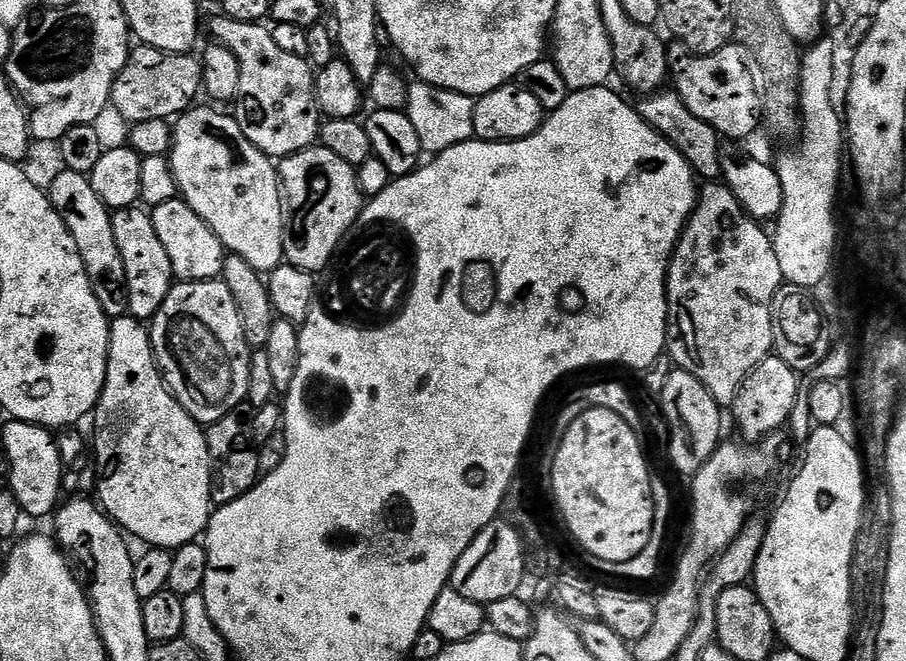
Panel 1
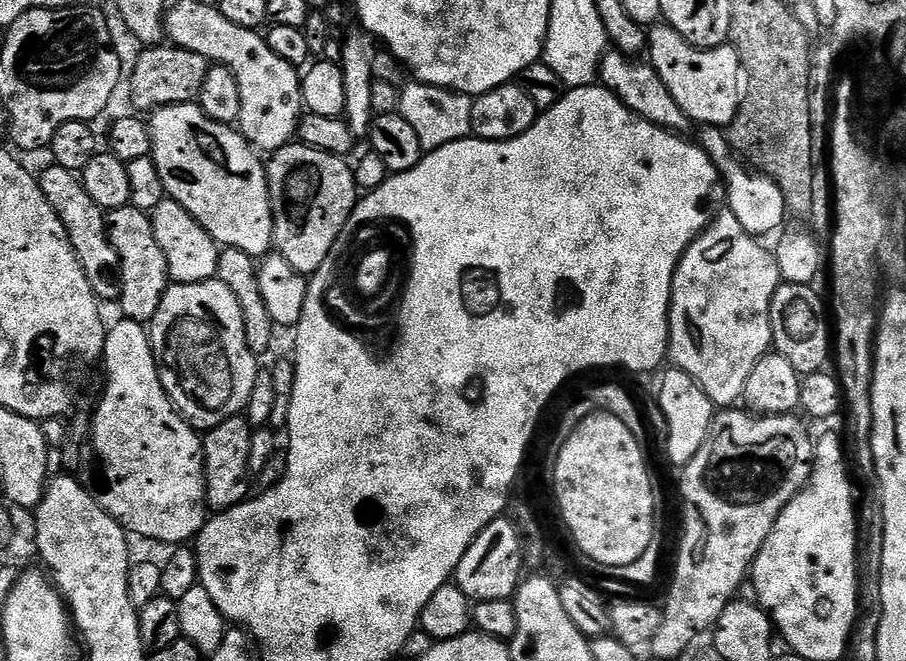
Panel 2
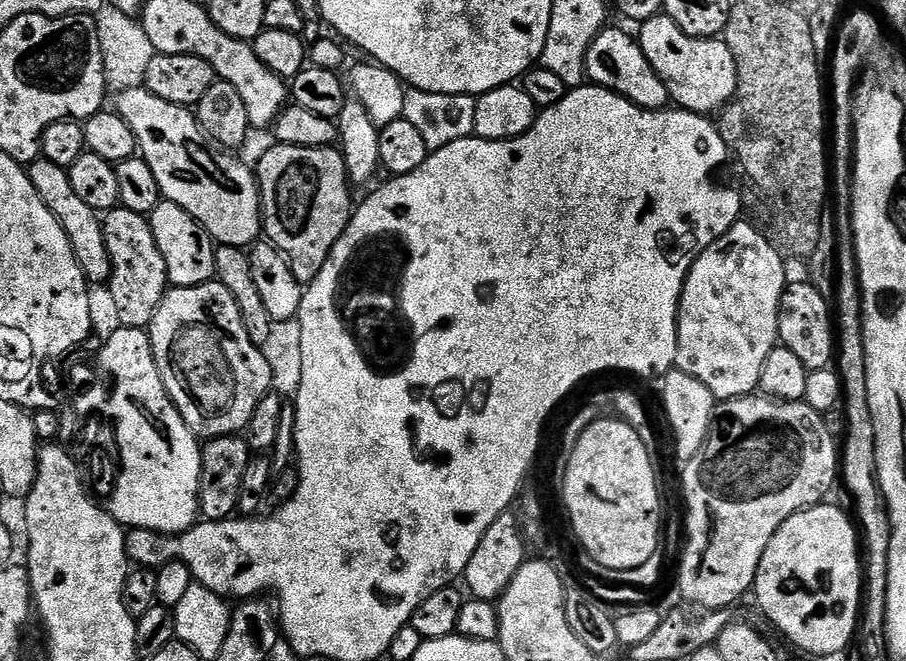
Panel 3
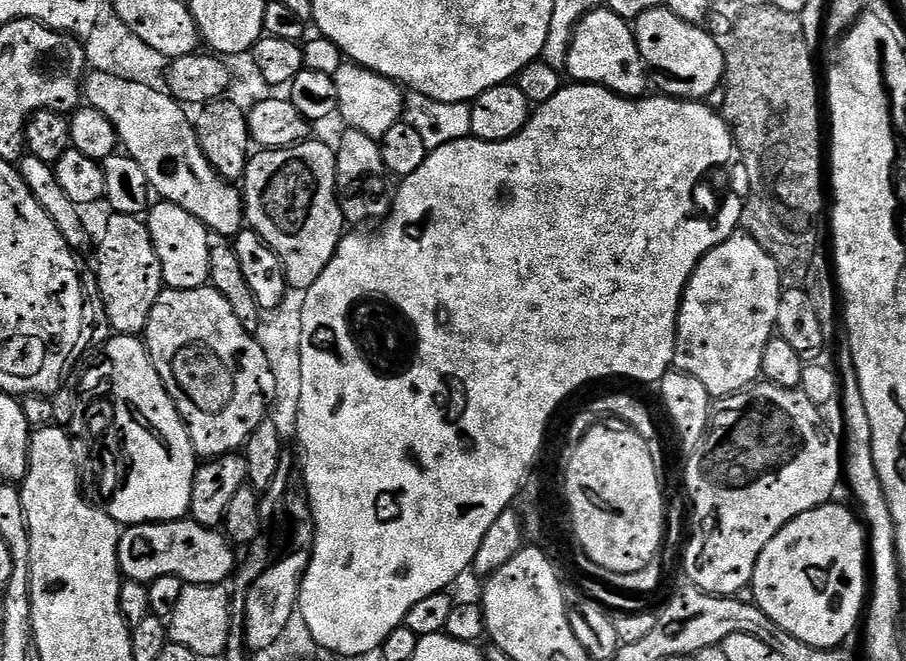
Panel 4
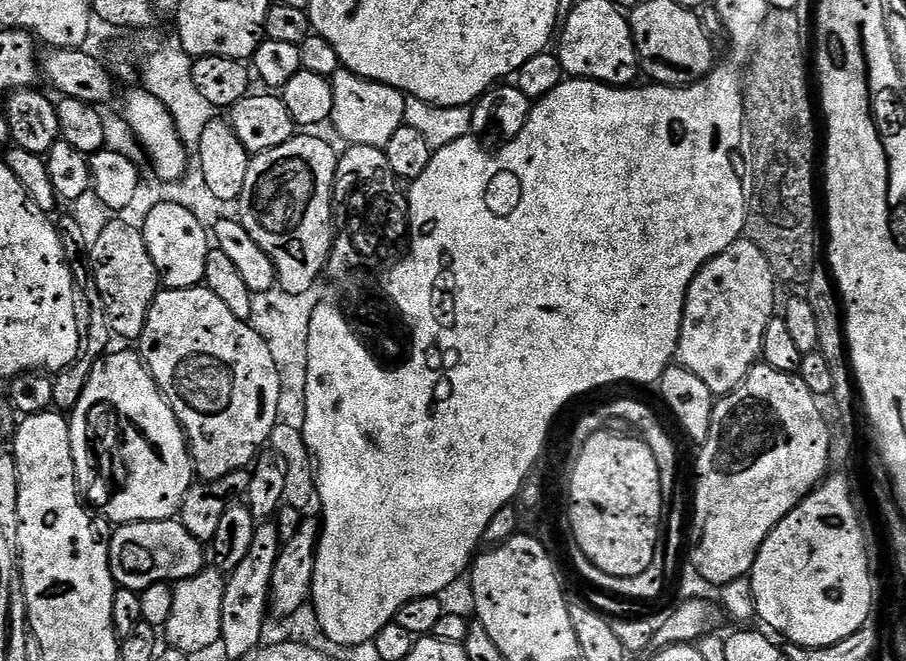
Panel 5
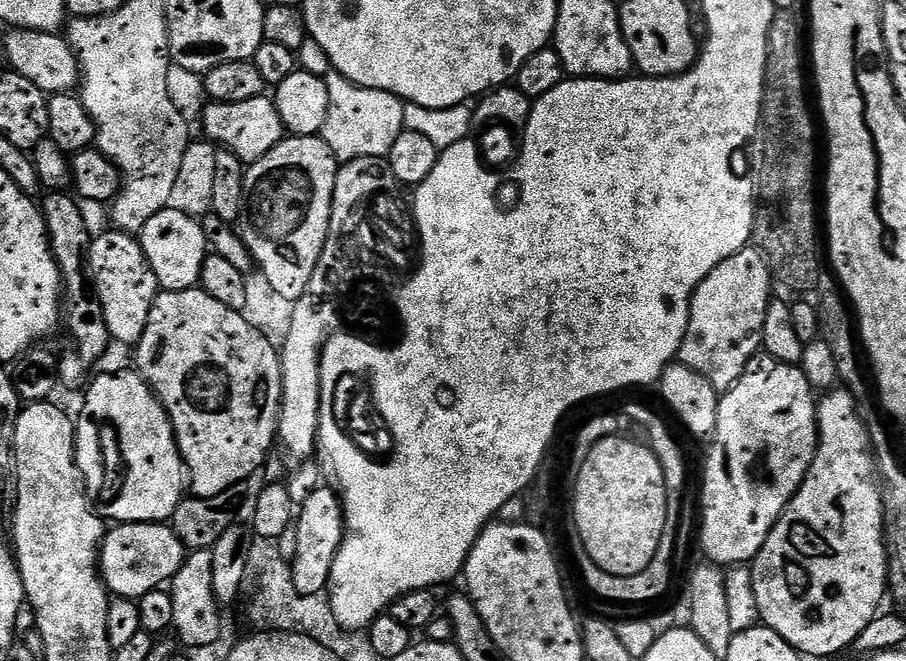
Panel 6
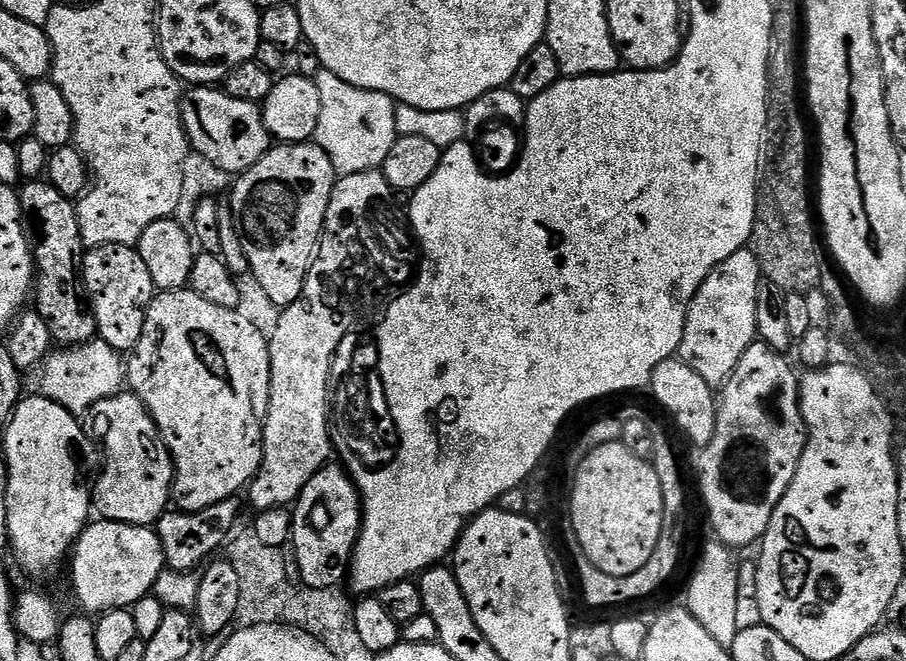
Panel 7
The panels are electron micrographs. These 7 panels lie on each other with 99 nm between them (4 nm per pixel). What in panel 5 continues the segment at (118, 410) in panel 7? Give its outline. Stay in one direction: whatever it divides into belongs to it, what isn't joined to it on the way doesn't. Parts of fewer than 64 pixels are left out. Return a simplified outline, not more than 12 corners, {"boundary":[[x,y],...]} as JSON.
{"boundary":[[139,351],[96,361],[83,409],[124,412],[128,492],[109,525],[171,520],[194,482],[184,427]]}

